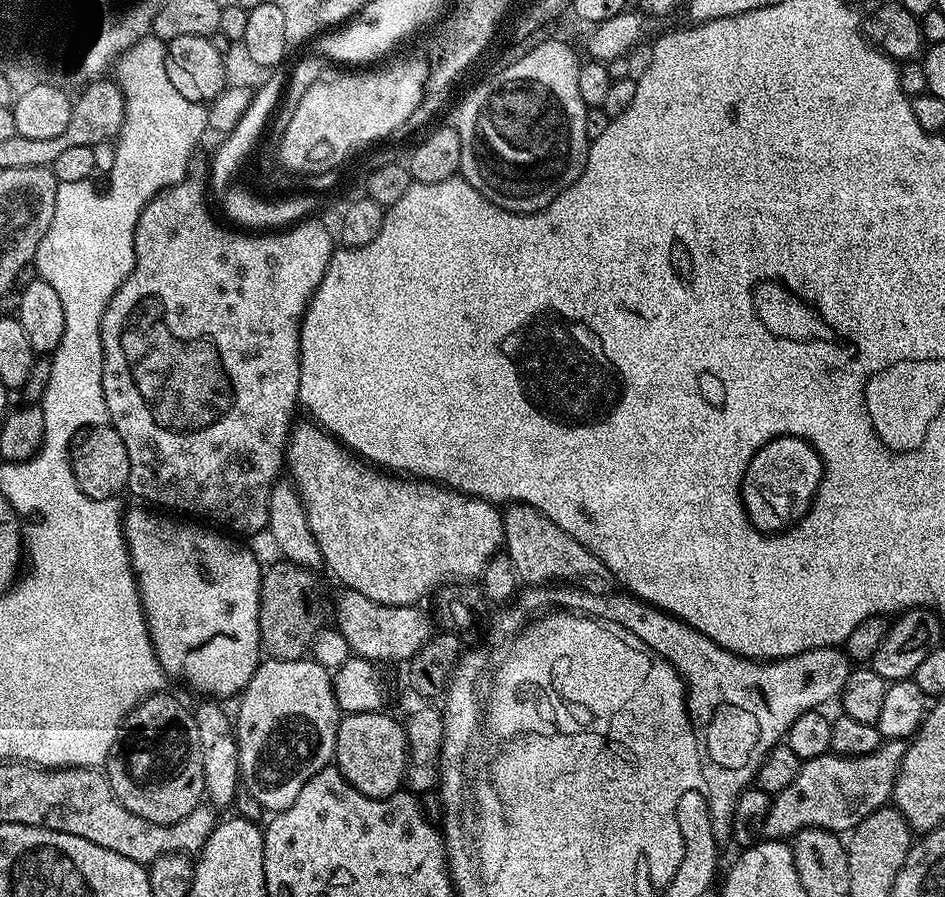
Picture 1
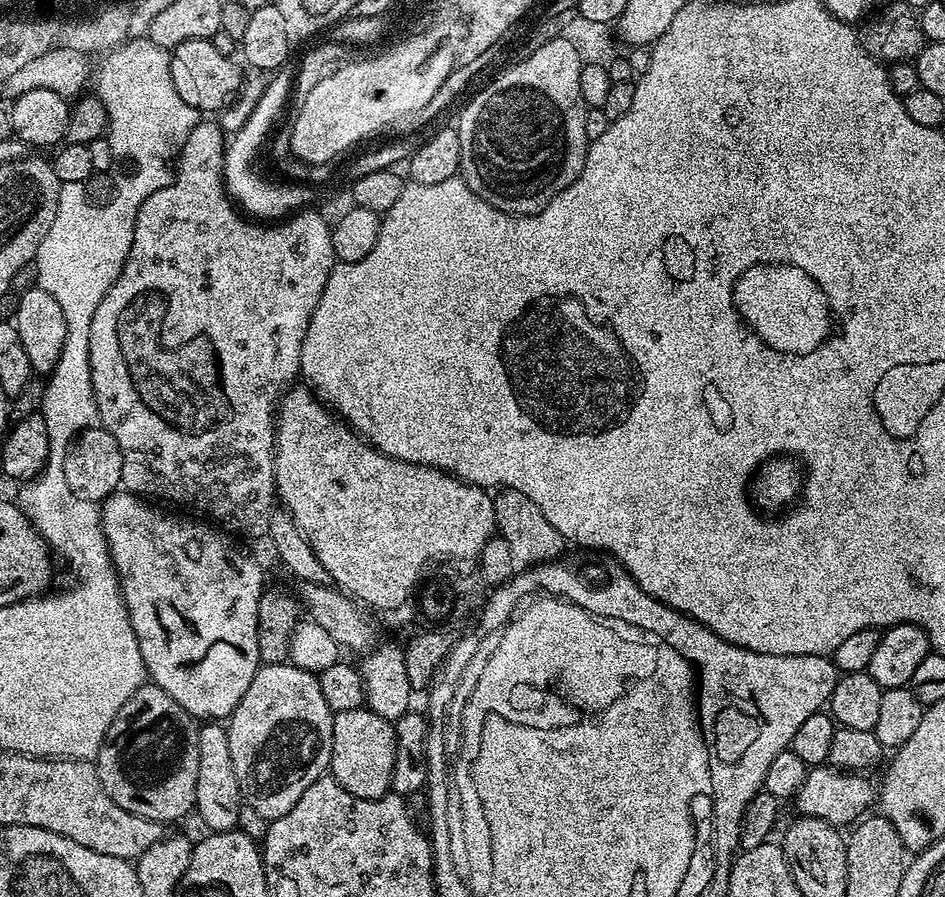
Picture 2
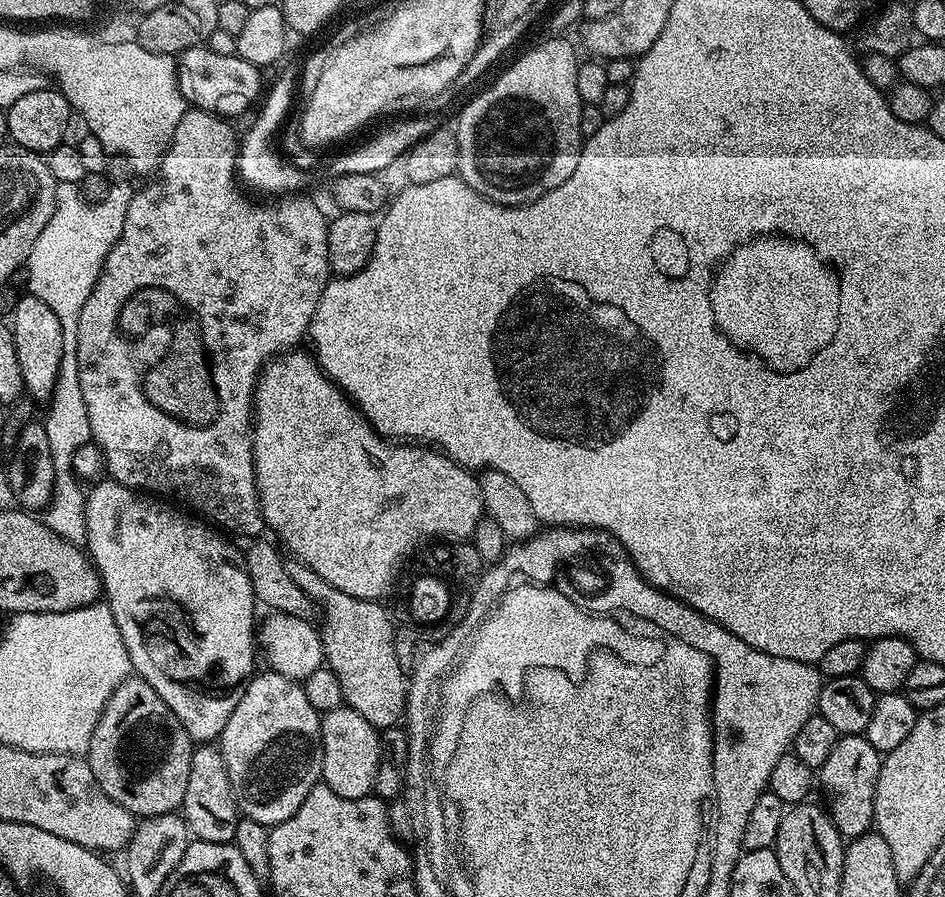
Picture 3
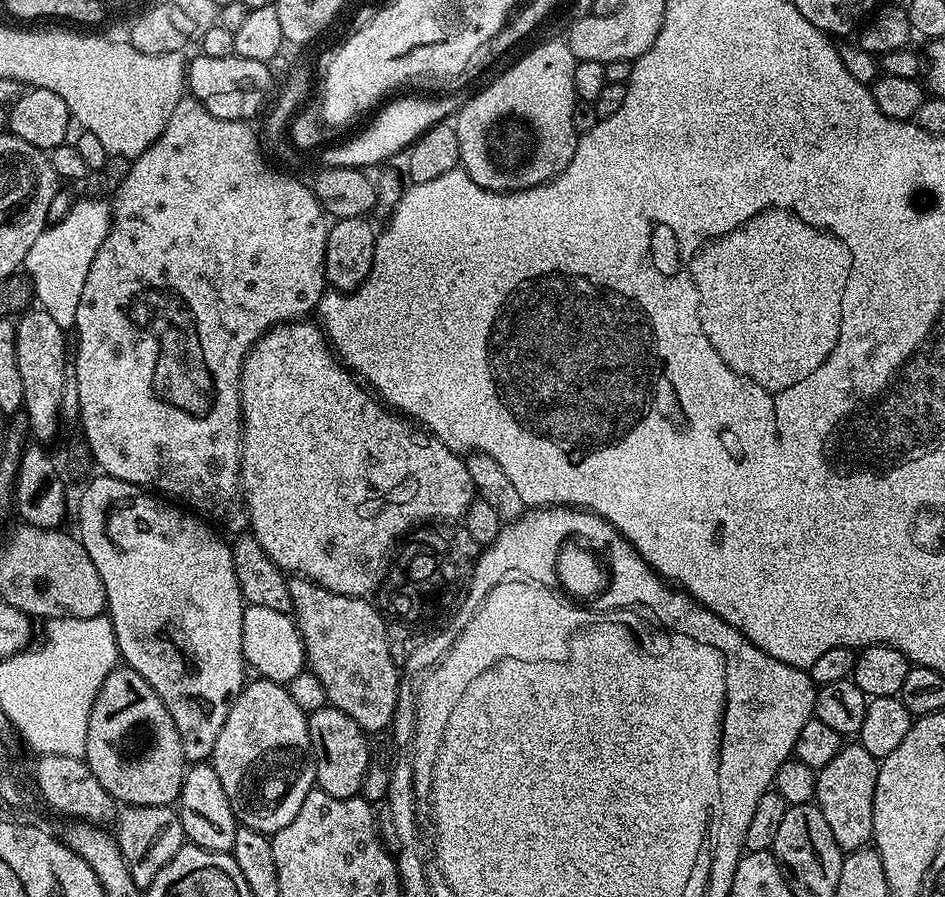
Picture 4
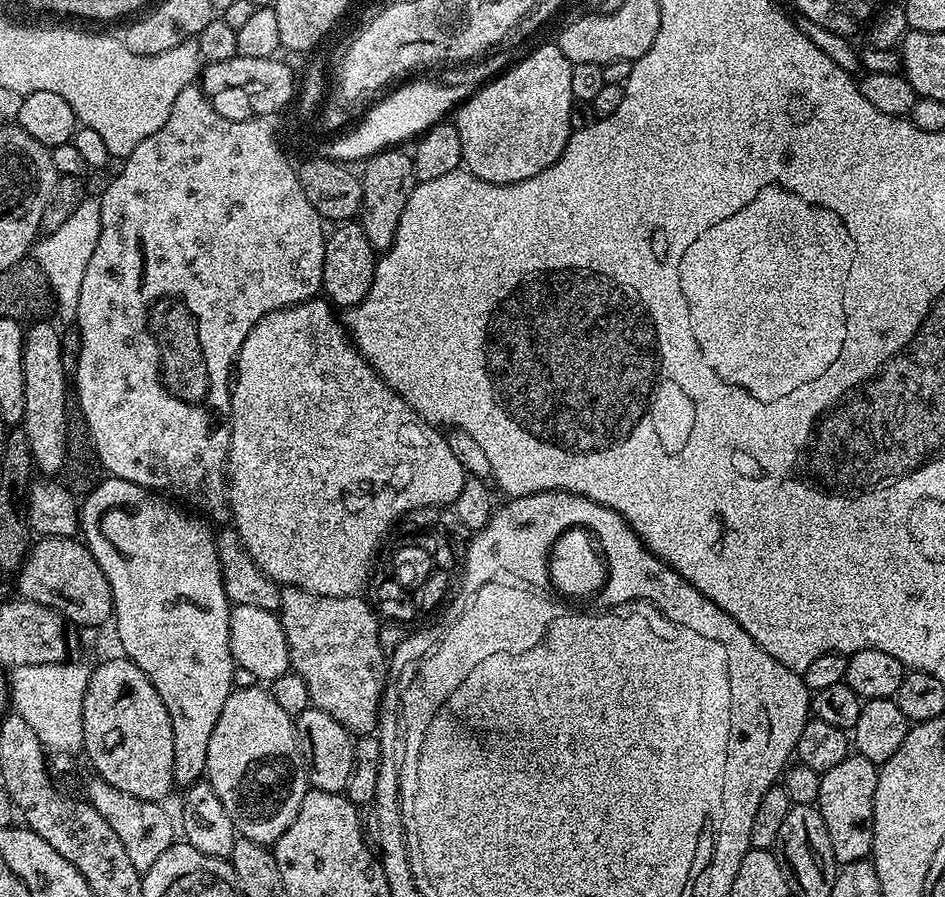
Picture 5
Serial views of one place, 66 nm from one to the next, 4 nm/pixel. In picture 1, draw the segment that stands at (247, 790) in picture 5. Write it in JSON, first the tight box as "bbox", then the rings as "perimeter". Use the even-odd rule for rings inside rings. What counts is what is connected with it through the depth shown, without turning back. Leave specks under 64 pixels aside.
{"bbox":[234,658,342,813],"perimeter":[[[313,658],[302,660],[265,659],[238,697],[240,709],[234,712],[238,766],[243,787],[269,813],[286,810],[298,798],[298,790],[323,768],[333,763],[336,754],[336,735],[342,719],[332,689],[332,672]]]}

